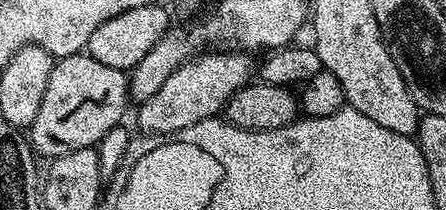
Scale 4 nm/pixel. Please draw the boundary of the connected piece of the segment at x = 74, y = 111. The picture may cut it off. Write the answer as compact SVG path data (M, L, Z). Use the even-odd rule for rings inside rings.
M88 54L62 56L47 78L47 90L35 122L27 129L27 139L38 157L56 158L71 154L71 150L92 148L125 120L129 104L129 77L122 69L103 66Z

